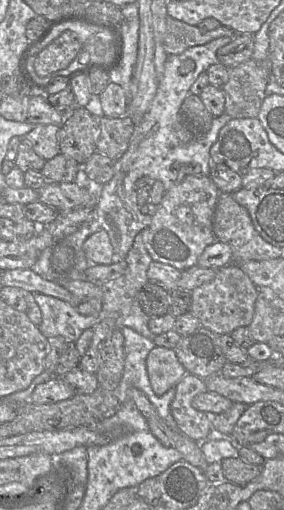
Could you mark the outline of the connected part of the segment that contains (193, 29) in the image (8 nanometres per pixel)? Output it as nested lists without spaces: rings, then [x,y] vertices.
[[[167,16],[163,49],[168,55],[179,55],[191,47],[202,46],[218,38],[229,37],[234,40],[236,34],[223,25],[212,31],[202,32],[197,26]]]

